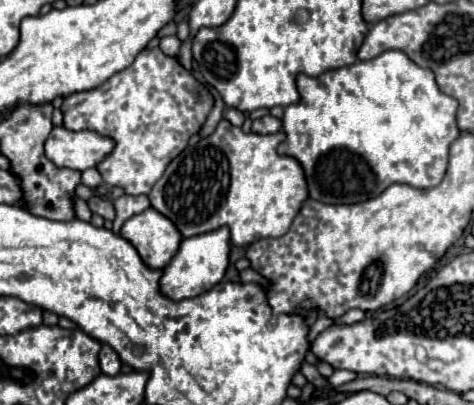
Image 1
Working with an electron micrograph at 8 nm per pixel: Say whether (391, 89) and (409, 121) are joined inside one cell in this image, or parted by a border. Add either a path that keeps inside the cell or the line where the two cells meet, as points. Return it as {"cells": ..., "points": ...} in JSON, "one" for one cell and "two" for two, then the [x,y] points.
{"cells":"one","points":[[390,108]]}

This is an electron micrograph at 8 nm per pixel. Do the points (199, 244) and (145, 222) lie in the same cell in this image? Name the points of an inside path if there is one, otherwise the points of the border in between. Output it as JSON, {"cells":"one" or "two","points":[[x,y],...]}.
{"cells":"two","points":[[162,270],[170,262],[170,259],[176,254],[179,244],[182,242],[183,238]]}

